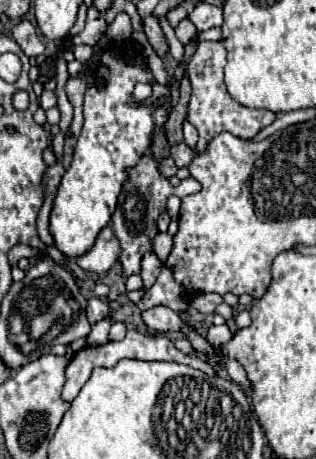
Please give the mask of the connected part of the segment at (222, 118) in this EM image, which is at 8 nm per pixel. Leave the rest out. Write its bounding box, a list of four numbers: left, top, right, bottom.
[187,41,277,153]

